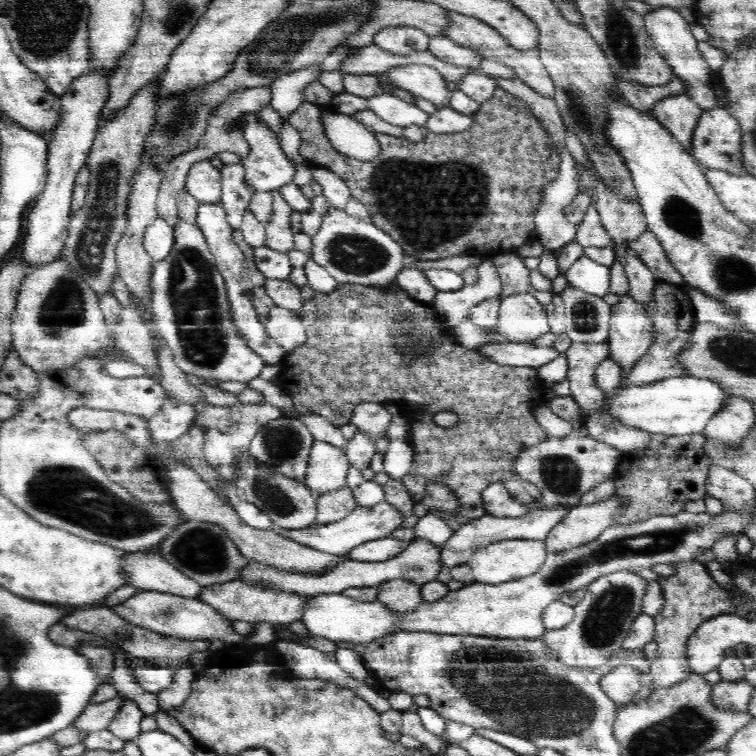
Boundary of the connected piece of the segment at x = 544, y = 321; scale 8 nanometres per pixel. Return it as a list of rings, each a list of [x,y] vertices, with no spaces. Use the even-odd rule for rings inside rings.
[[[532,293],[503,297],[495,328],[514,342],[536,340],[550,330],[546,309]]]

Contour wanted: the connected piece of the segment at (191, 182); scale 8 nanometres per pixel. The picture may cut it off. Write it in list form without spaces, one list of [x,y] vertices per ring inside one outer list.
[[[210,159],[192,165],[185,180],[185,188],[202,204],[221,204],[222,177]]]

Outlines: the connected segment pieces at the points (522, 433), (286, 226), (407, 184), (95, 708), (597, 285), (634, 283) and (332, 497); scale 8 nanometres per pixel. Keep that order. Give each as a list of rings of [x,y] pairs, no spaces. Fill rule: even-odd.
[[[396,281],[391,283],[390,286],[364,286],[363,284],[339,283],[334,292],[317,292],[313,298],[305,301],[303,307],[298,312],[298,315],[301,317],[303,325],[305,326],[307,341],[302,346],[299,346],[296,350],[289,353],[280,362],[281,369],[274,381],[274,384],[278,385],[278,387],[282,389],[282,392],[285,392],[293,400],[294,408],[298,413],[318,414],[337,427],[344,426],[344,424],[351,422],[354,409],[361,402],[395,405],[395,407],[399,409],[400,416],[406,417],[408,423],[410,423],[410,436],[408,436],[408,440],[410,441],[414,451],[413,465],[408,474],[403,476],[400,481],[406,487],[407,492],[411,495],[414,504],[419,503],[422,500],[425,486],[428,482],[433,480],[440,480],[442,483],[446,483],[446,485],[454,491],[454,495],[458,496],[458,499],[460,499],[460,512],[458,512],[458,514],[450,516],[445,512],[432,510],[428,515],[436,515],[444,519],[444,521],[446,521],[454,531],[458,530],[464,523],[480,518],[485,514],[483,507],[483,491],[486,490],[487,486],[490,486],[490,484],[500,481],[502,481],[502,484],[504,484],[506,489],[508,489],[508,493],[512,495],[514,501],[517,503],[530,504],[534,502],[534,500],[539,501],[542,498],[542,493],[539,488],[536,488],[534,484],[530,484],[530,482],[524,480],[524,478],[520,478],[520,476],[513,471],[515,458],[523,450],[535,447],[537,444],[543,443],[544,440],[548,438],[546,429],[543,425],[538,424],[533,410],[537,406],[546,403],[546,390],[551,388],[551,385],[542,381],[538,376],[536,368],[520,365],[514,366],[498,364],[486,359],[486,357],[482,357],[482,355],[478,354],[475,350],[467,349],[457,341],[451,327],[440,322],[438,316],[434,318],[434,314],[432,314],[432,310],[430,310],[430,308],[420,306],[418,301],[414,302],[414,299],[409,296],[408,293],[396,283]],[[443,410],[452,412],[452,416],[456,416],[456,424],[452,424],[452,428],[447,428],[444,427],[444,424],[436,423],[436,414]]]
[[[278,189],[271,190],[273,216],[266,224],[265,246],[273,251],[288,252],[295,248],[295,234],[291,230],[290,216],[293,209],[287,204]]]
[[[502,88],[480,103],[474,124],[463,132],[427,134],[422,142],[410,142],[405,137],[375,134],[381,154],[374,160],[360,161],[336,151],[320,121],[323,106],[305,101],[293,114],[289,124],[298,130],[302,143],[300,155],[309,165],[324,167],[344,179],[355,198],[368,208],[370,221],[396,242],[414,260],[438,260],[457,254],[472,254],[480,258],[501,254],[516,254],[519,246],[538,240],[534,212],[538,210],[544,187],[557,177],[560,157],[554,153],[552,141],[532,109]]]
[[[119,695],[113,700],[106,700],[101,704],[89,704],[84,712],[70,725],[78,727],[88,734],[101,731],[107,728],[111,720],[116,716],[118,710],[122,709],[125,699]]]
[[[582,255],[564,273],[566,287],[576,287],[596,296],[606,296],[610,286],[610,267]]]
[[[633,250],[622,261],[629,280],[627,294],[644,306],[648,306],[648,304],[654,306],[654,290],[656,290],[658,280],[652,271],[637,258],[637,254]]]
[[[346,485],[333,491],[316,496],[317,517],[316,522],[327,525],[342,520],[356,508],[356,499],[352,489]]]

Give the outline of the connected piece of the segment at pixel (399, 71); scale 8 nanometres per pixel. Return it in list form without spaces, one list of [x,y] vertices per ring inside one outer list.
[[[402,65],[374,76],[377,76],[385,92],[390,92],[392,88],[402,88],[414,97],[430,100],[433,104],[448,103],[453,94],[441,74],[426,65]]]

